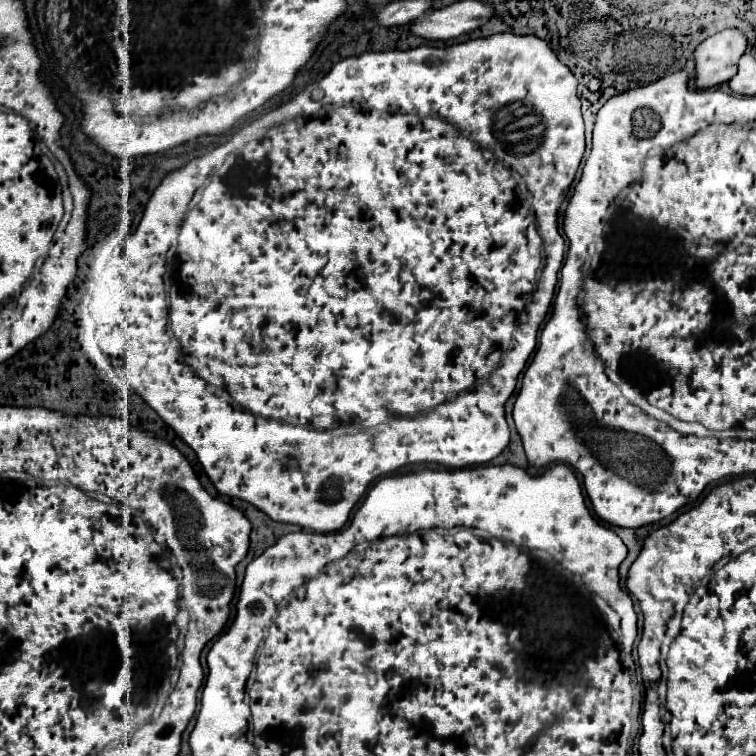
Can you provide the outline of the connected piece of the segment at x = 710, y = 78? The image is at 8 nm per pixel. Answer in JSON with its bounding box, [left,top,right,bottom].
[695,29,747,89]

